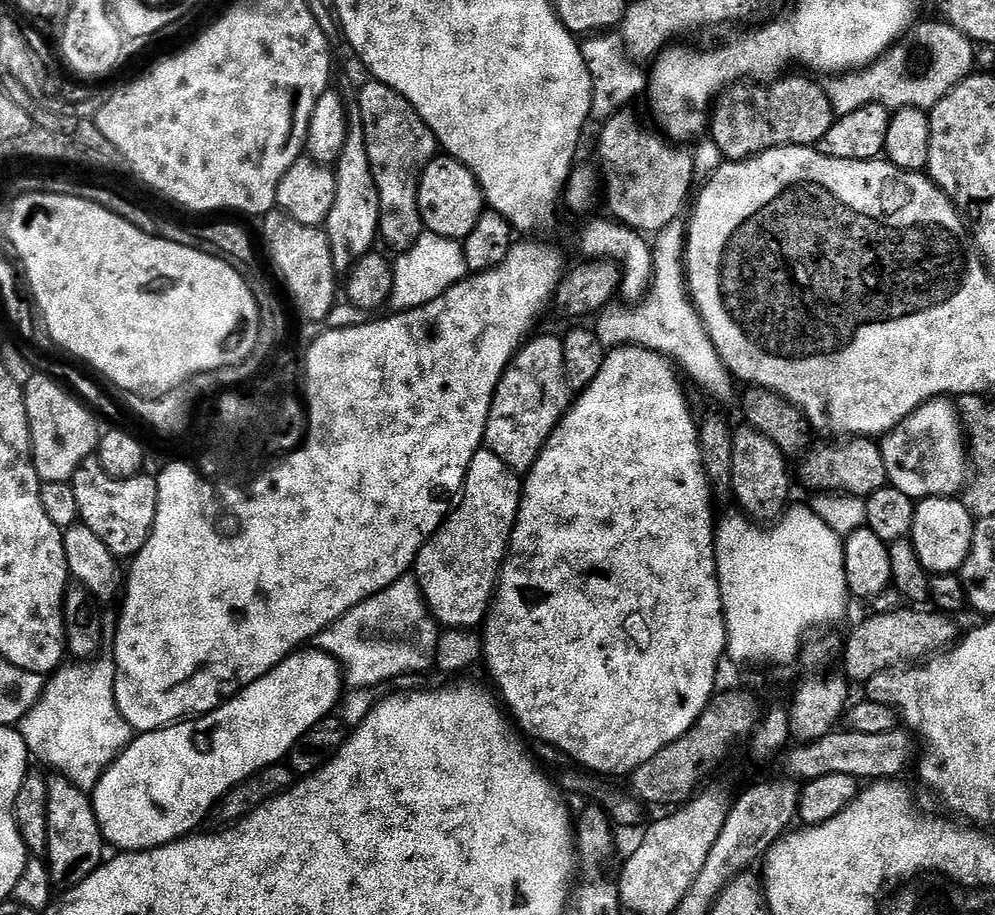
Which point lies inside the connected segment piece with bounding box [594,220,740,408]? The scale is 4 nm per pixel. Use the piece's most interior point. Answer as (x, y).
(666, 321)

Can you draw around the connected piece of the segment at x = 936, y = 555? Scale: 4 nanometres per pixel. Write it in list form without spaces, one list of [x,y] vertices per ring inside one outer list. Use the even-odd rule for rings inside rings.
[[[928,496],[915,505],[910,543],[918,554],[924,571],[937,577],[959,573],[972,549],[976,525],[963,499]]]

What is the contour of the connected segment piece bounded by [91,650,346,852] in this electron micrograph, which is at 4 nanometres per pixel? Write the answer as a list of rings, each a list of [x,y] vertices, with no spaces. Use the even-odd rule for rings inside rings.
[[[308,650],[297,651],[283,660],[273,672],[267,672],[261,680],[254,681],[243,692],[225,699],[213,712],[205,712],[195,718],[139,735],[138,740],[135,739],[105,769],[93,789],[95,792],[92,792],[91,801],[105,837],[110,837],[120,850],[133,852],[174,844],[203,829],[200,827],[204,819],[215,810],[216,803],[227,792],[234,791],[251,776],[274,767],[279,760],[287,761],[308,733],[320,721],[333,715],[332,707],[335,709],[341,703],[346,688],[346,676],[340,661],[328,652],[304,651]]]

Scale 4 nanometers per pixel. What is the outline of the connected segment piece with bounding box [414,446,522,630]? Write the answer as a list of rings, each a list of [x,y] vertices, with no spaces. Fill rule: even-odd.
[[[487,446],[479,448],[470,462],[468,477],[464,480],[464,491],[459,501],[461,504],[458,504],[455,511],[451,513],[450,522],[445,523],[444,527],[425,544],[414,565],[415,575],[422,581],[428,607],[432,609],[441,625],[452,630],[472,630],[485,623],[494,603],[508,546],[512,543],[512,531],[520,513],[521,495],[521,477]]]

